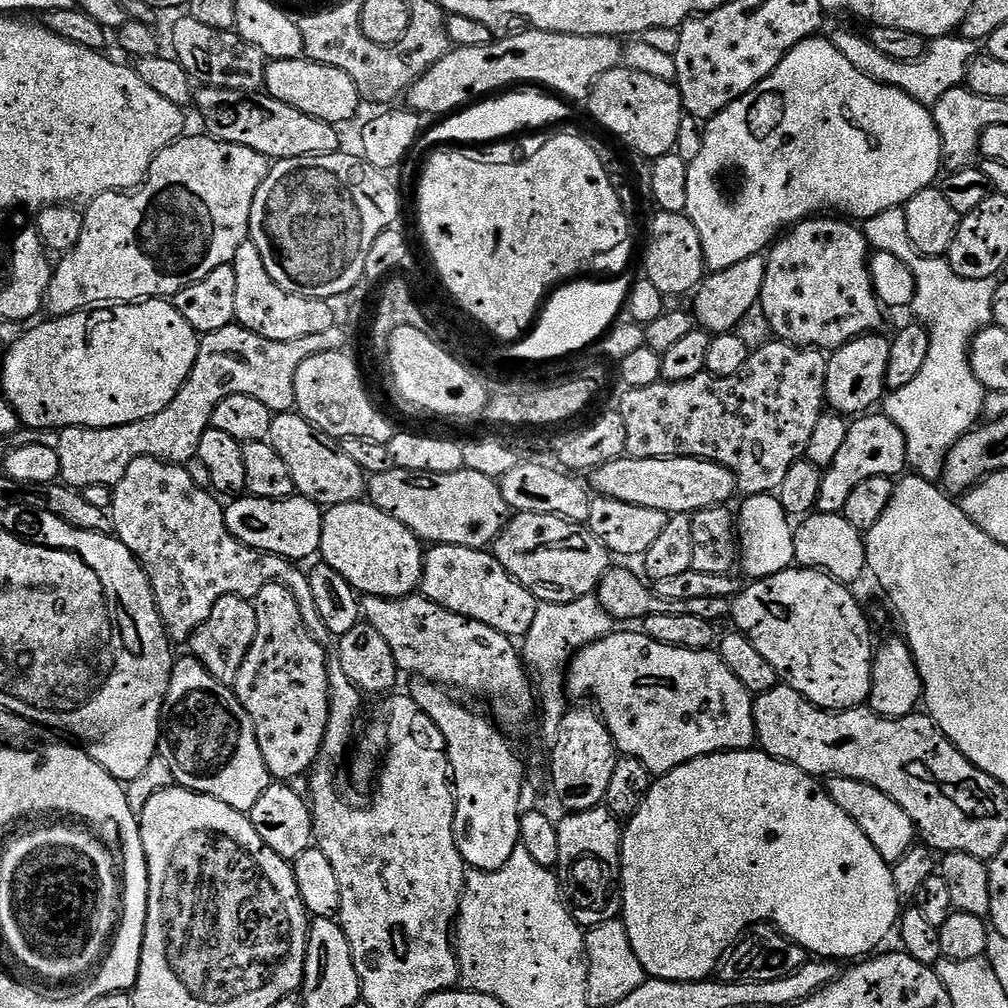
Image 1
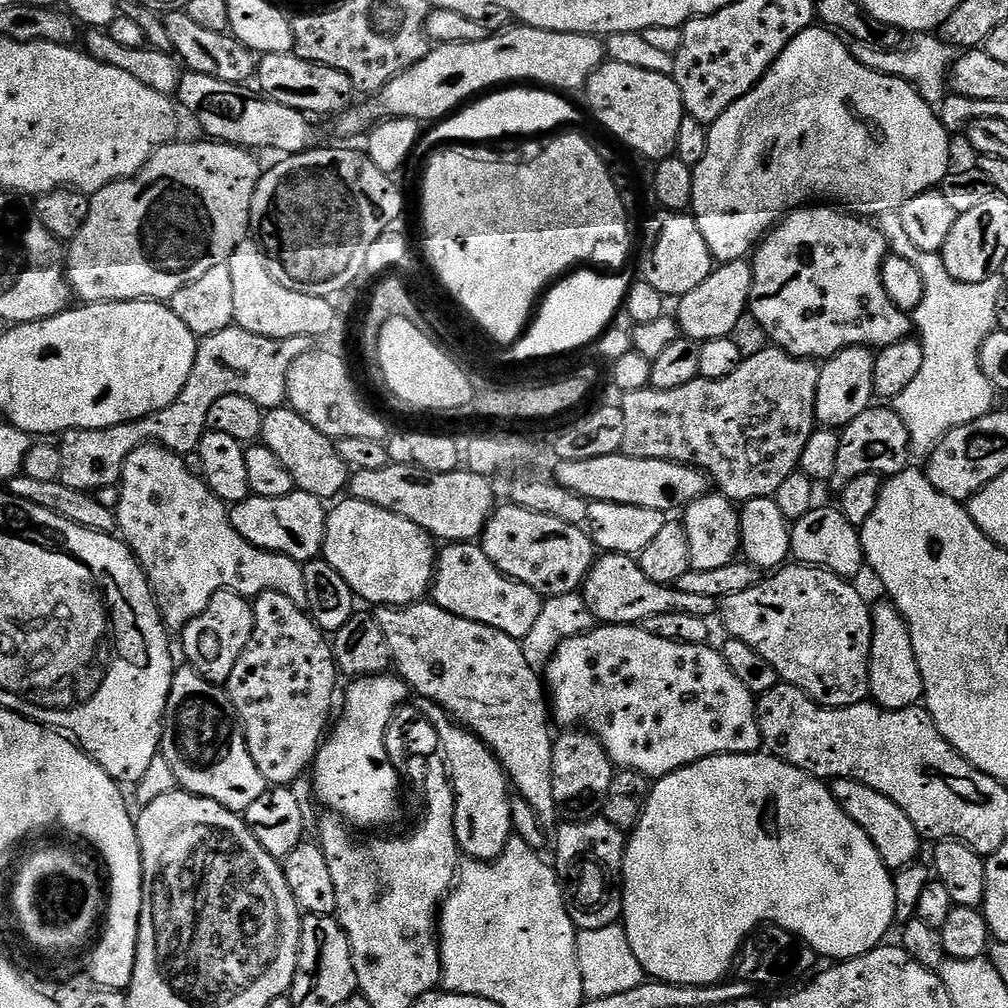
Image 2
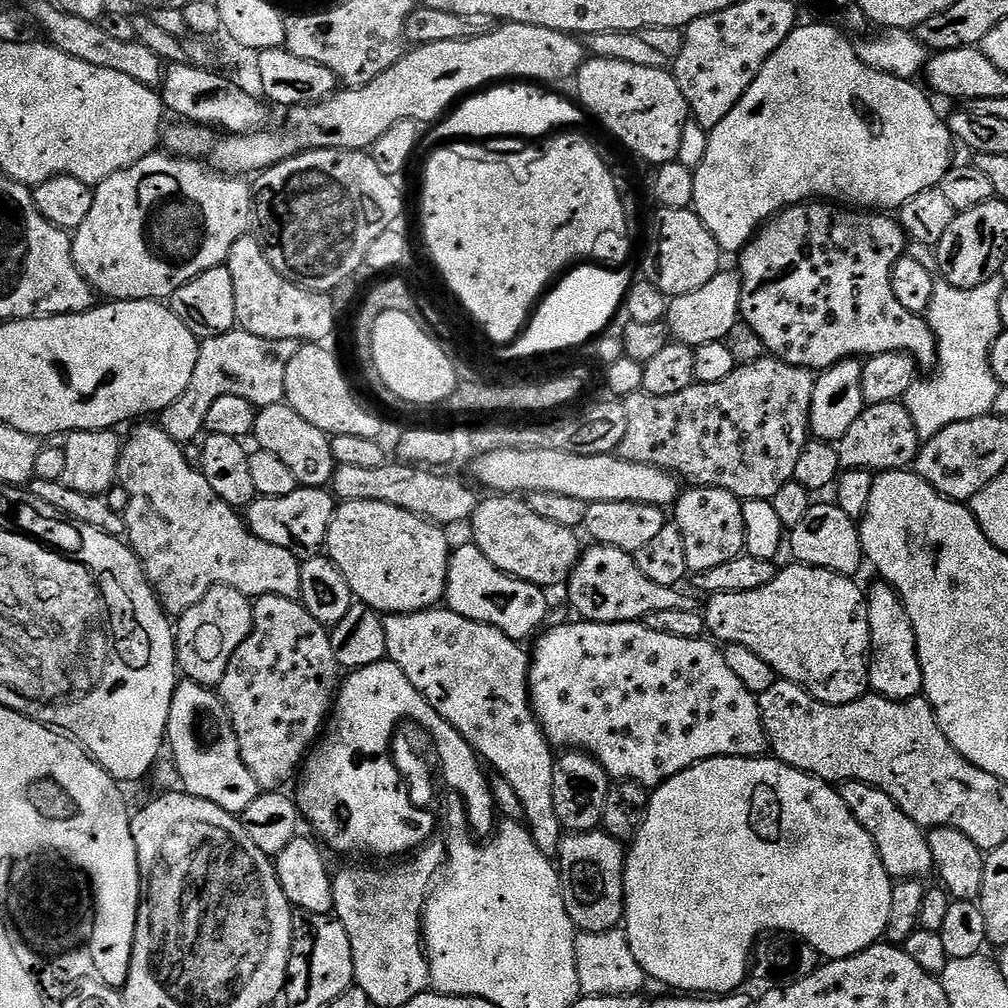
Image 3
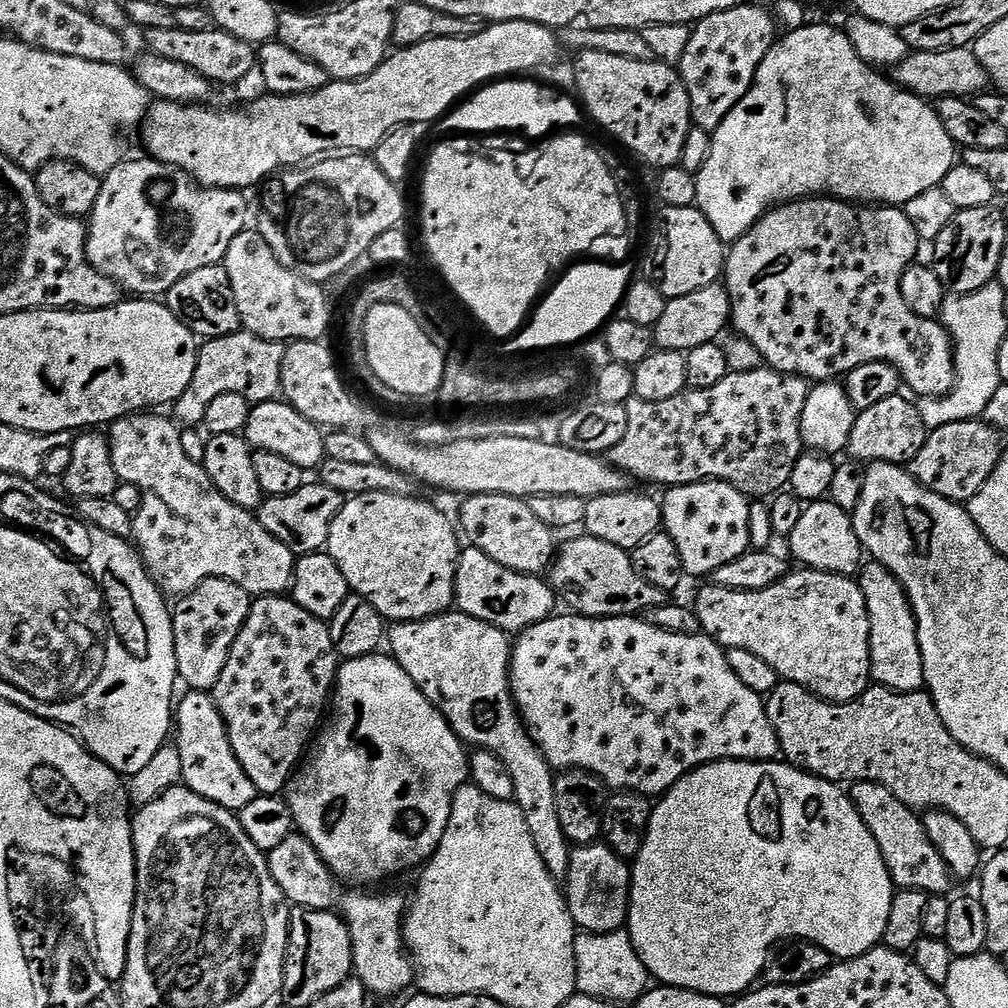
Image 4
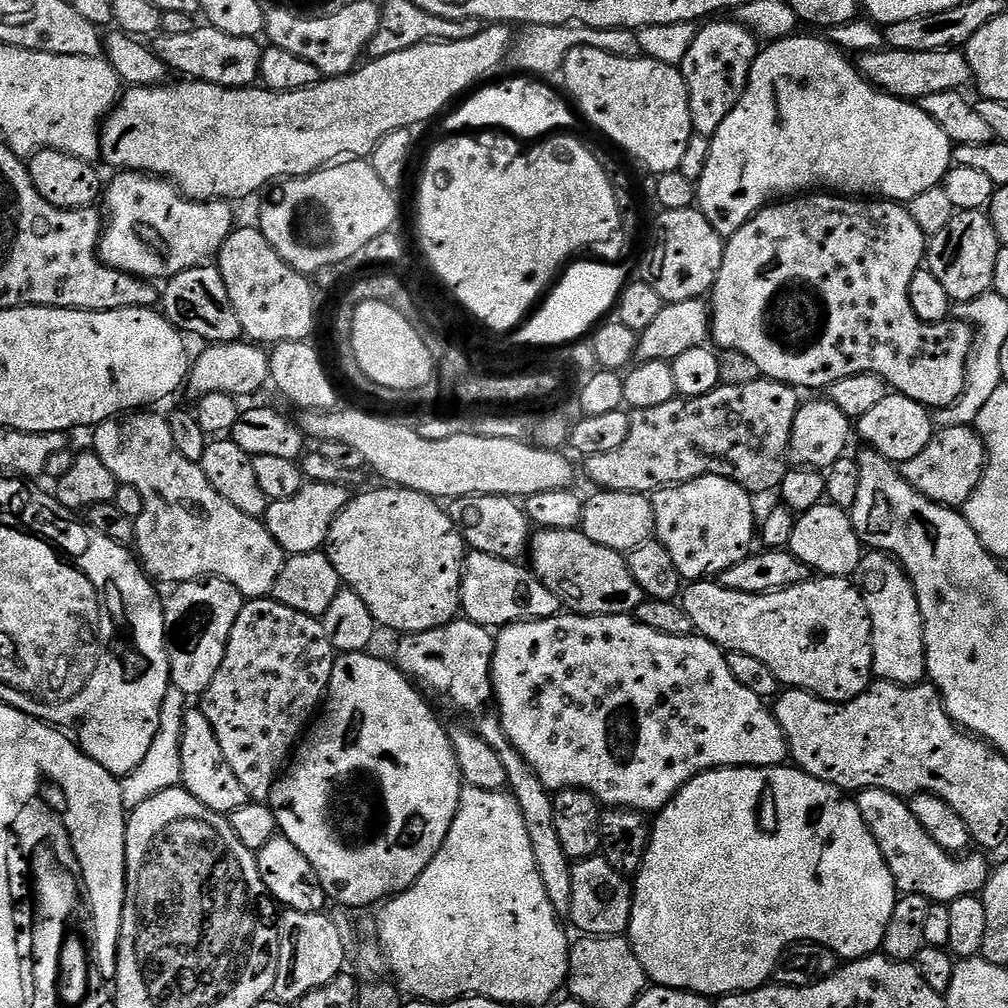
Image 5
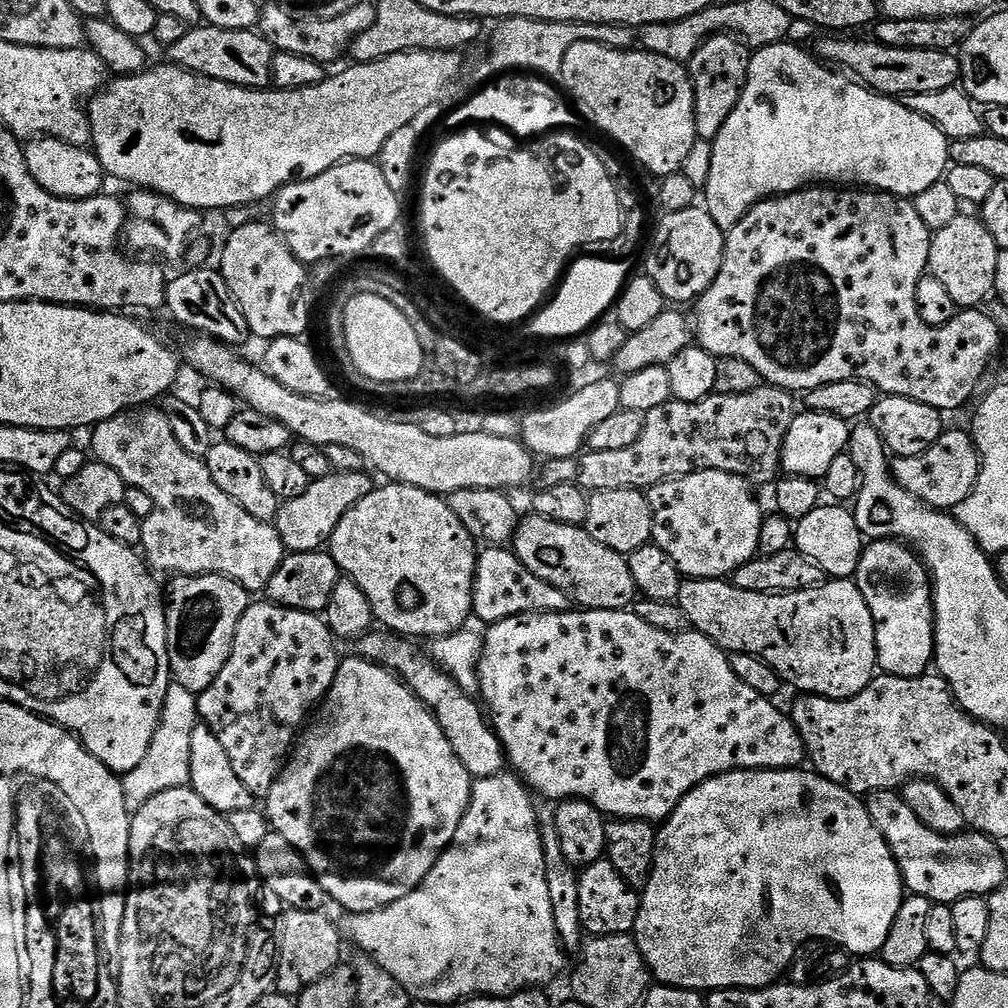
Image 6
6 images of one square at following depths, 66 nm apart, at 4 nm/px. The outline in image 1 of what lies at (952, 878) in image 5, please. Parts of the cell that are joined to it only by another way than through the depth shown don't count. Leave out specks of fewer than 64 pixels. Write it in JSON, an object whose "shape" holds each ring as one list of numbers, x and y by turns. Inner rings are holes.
{"shape":[[841,776,831,777,826,787,830,798,834,798,834,802,838,802,838,806,842,806,842,810,846,810,846,814,850,814,854,822,858,822,862,834,866,834,866,838,874,842,874,850,882,854,887,864,897,864,917,843,918,833,914,822,910,822,910,814,906,814,906,810,902,810,902,806,898,806,894,798,886,798,882,790,866,782,858,782,854,778,842,778]]}

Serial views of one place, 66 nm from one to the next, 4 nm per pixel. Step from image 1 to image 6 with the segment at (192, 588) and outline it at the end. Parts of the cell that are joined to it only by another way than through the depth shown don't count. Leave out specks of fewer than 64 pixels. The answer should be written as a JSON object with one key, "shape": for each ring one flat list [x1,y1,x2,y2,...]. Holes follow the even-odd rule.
{"shape":[[141,406,120,412,114,418,95,425,90,435,92,452,96,455,93,457,117,472,127,487,138,487,153,499,153,513,143,520,139,545,149,569,181,576,228,576,238,581,249,594,263,593,267,589,270,578,274,578,286,555,282,538,272,524,258,522,258,518,246,514,234,498,226,498,226,494,214,486,207,463,183,448,159,407]]}

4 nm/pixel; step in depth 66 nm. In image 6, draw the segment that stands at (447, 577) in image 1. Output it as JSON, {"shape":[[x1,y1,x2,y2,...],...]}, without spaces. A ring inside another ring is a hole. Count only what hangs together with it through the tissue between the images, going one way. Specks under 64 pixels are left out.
{"shape":[[488,546,477,555,476,577,472,583,472,611,475,619,485,620,485,625,491,626,499,620,527,612,555,612,563,609,565,604,566,597,560,589,530,574,515,552,507,547]]}

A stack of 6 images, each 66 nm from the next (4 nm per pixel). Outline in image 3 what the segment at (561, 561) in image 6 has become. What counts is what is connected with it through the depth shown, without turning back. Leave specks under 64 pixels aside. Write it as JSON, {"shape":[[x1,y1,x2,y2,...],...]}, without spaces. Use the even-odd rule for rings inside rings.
{"shape":[[593,543,580,553,580,561,568,576,568,600,584,622,594,624,631,624,642,622,658,610,697,611,698,604,692,596,683,596,680,588,658,586,638,570,633,553,623,552,614,546]]}

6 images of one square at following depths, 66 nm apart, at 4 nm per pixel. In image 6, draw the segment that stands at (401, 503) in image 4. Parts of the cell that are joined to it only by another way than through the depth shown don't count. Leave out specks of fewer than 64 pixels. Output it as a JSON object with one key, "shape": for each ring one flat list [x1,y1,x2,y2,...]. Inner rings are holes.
{"shape":[[388,482,383,485,373,487,370,494,366,494,366,498,362,498,362,502,358,502,347,514,342,518,342,522,338,522,338,526,334,530,330,541,330,551,334,562,340,568,341,573,347,579,353,580,362,590,362,594,366,594,366,598,370,598,370,606,372,607,372,615,377,621,380,620,385,629,391,630,393,633,399,634,405,638,417,638,416,636,428,636,427,638,435,638,438,636,449,636,452,632,459,632,465,627,464,624,473,615,472,611,472,583,476,577,476,558,478,555,477,541,466,530,466,526,462,526,462,522,458,522,458,514,454,514,454,510,449,506,447,499,441,498,437,493,427,492,421,488,415,488,409,484,397,484]]}

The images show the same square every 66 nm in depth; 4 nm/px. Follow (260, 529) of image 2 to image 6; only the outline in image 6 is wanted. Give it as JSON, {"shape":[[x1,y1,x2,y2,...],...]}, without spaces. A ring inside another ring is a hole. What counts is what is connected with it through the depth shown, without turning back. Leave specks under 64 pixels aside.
{"shape":[[367,471,337,472,324,476,321,480,313,480,306,490,298,498,290,498,281,503,274,521,277,534,282,538,285,549,289,553,315,552,323,549,331,541,338,522,353,508,366,494,370,494,374,487,374,481,367,476]]}

